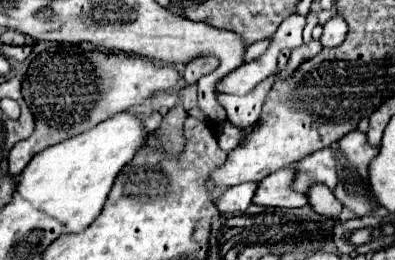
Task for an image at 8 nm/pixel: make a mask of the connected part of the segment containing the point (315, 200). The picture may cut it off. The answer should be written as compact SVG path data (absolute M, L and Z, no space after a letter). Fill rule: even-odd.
M316 183L316 187L312 187L312 191L306 193L306 197L308 197L308 205L314 211L320 211L320 215L328 215L330 219L336 219L342 211L342 203L322 183Z

